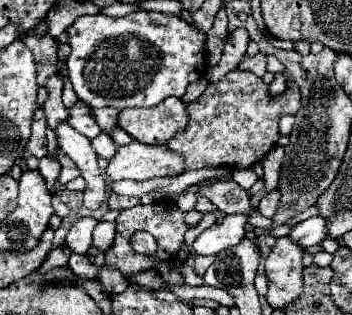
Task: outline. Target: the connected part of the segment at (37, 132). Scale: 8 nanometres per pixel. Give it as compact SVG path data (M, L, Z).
M37 111L35 117L33 117L33 125L31 125L31 137L29 137L29 143L27 143L27 151L41 159L47 155L47 139L45 139L45 125L47 125L47 119L43 115L43 111Z

